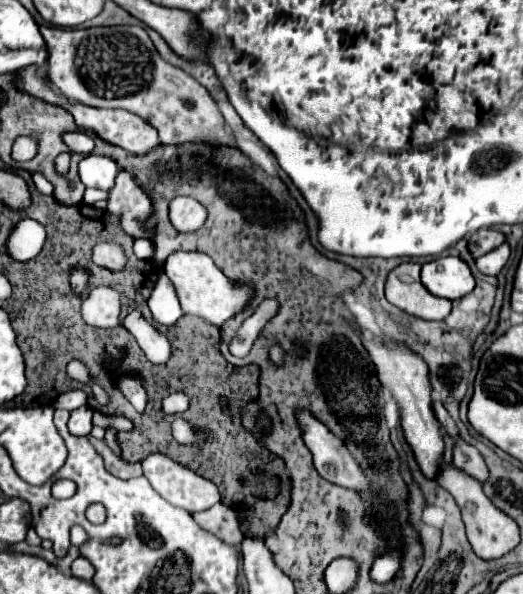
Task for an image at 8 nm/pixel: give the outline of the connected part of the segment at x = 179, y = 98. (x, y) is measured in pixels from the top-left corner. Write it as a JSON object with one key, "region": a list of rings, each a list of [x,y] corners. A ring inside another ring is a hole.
{"region":[[[142,26],[82,30],[82,60],[72,60],[64,52],[62,58],[54,58],[50,52],[48,78],[70,102],[130,110],[158,130],[162,144],[204,140],[236,146],[236,140],[224,130],[222,114],[208,90],[182,68],[164,62]]]}

